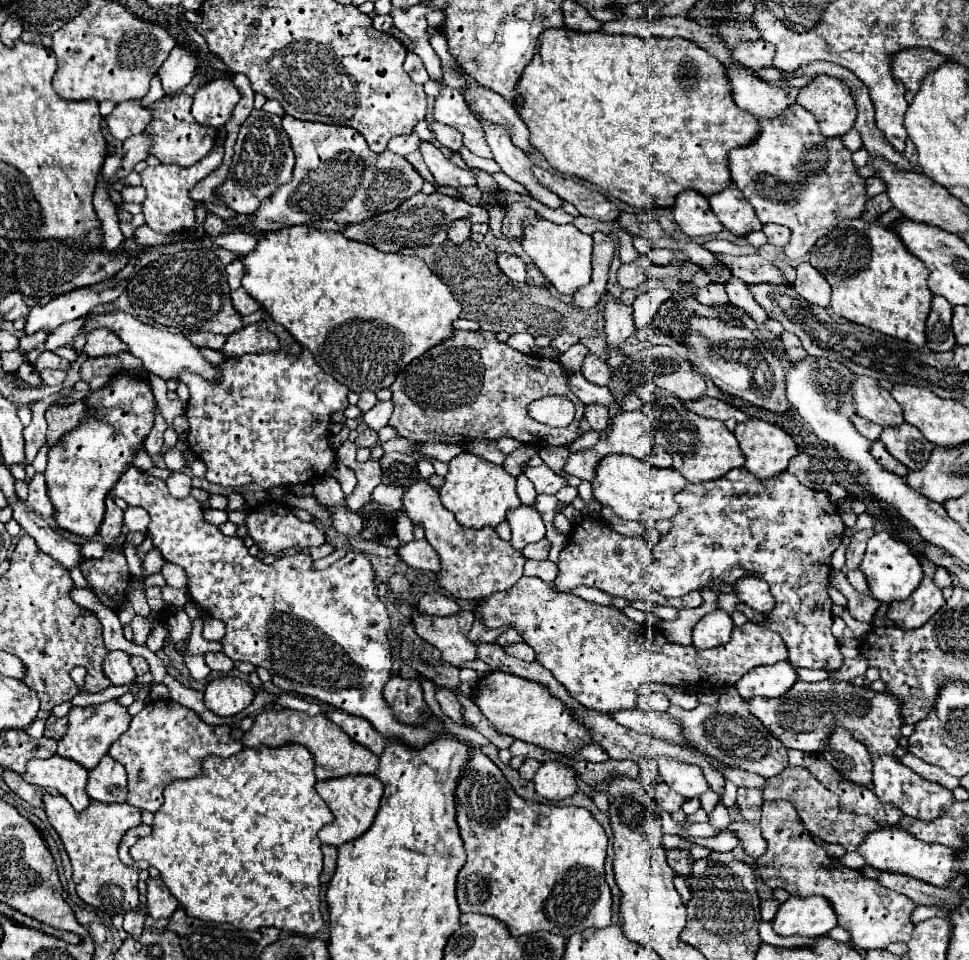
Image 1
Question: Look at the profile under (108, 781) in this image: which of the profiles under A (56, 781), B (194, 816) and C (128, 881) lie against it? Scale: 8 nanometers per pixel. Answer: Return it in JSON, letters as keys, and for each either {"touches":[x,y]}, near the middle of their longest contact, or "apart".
{"A":{"touches":[85,786]},"B":"apart","C":{"touches":[107,803]}}

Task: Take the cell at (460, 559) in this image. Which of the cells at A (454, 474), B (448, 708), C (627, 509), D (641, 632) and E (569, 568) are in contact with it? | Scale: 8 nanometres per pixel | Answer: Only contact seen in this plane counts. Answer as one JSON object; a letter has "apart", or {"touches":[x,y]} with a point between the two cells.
{"A":{"touches":[457,520]},"B":"apart","C":"apart","D":{"touches":[501,591]},"E":"apart"}

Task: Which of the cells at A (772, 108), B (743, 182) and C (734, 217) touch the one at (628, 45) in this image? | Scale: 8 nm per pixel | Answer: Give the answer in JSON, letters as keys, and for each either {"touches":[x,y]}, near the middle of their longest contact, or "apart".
{"A":{"touches":[735,101]},"B":{"touches":[740,147]},"C":{"touches":[720,191]}}

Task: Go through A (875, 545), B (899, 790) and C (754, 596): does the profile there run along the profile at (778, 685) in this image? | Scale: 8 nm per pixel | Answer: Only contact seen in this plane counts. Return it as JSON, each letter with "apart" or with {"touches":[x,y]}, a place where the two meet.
{"A":"apart","B":{"touches":[771,697]},"C":"apart"}

